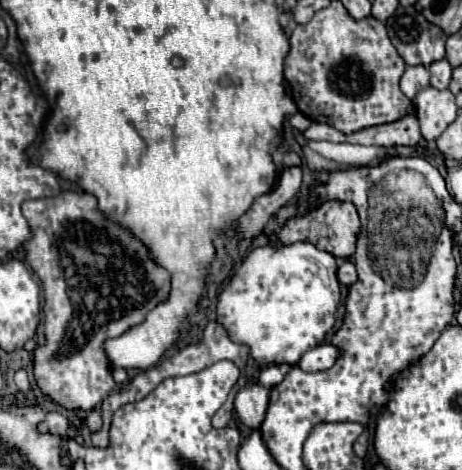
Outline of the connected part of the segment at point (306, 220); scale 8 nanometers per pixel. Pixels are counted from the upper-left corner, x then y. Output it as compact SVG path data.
M327 200L319 204L319 208L305 212L301 216L289 218L283 228L279 230L277 238L281 244L293 244L293 242L311 242L319 250L331 252L335 258L351 258L357 248L357 238L361 232L361 222L357 216L357 210L351 202L341 200Z

